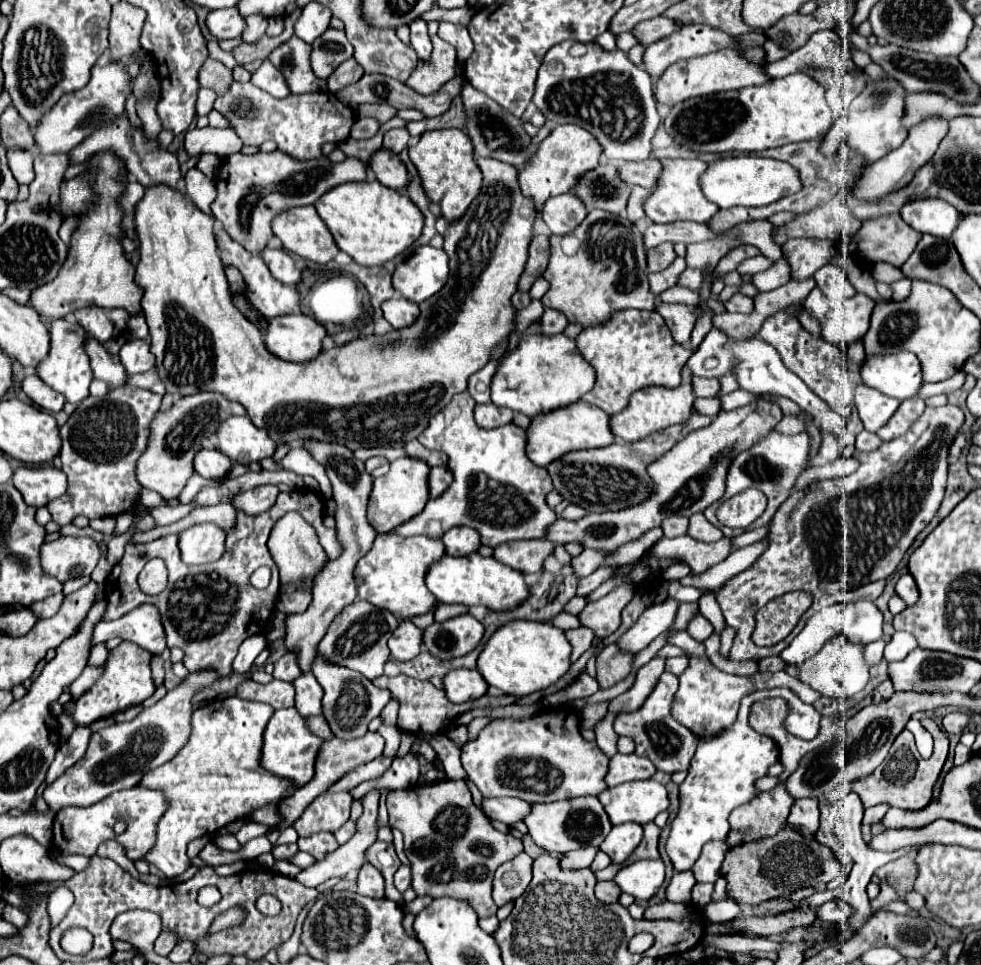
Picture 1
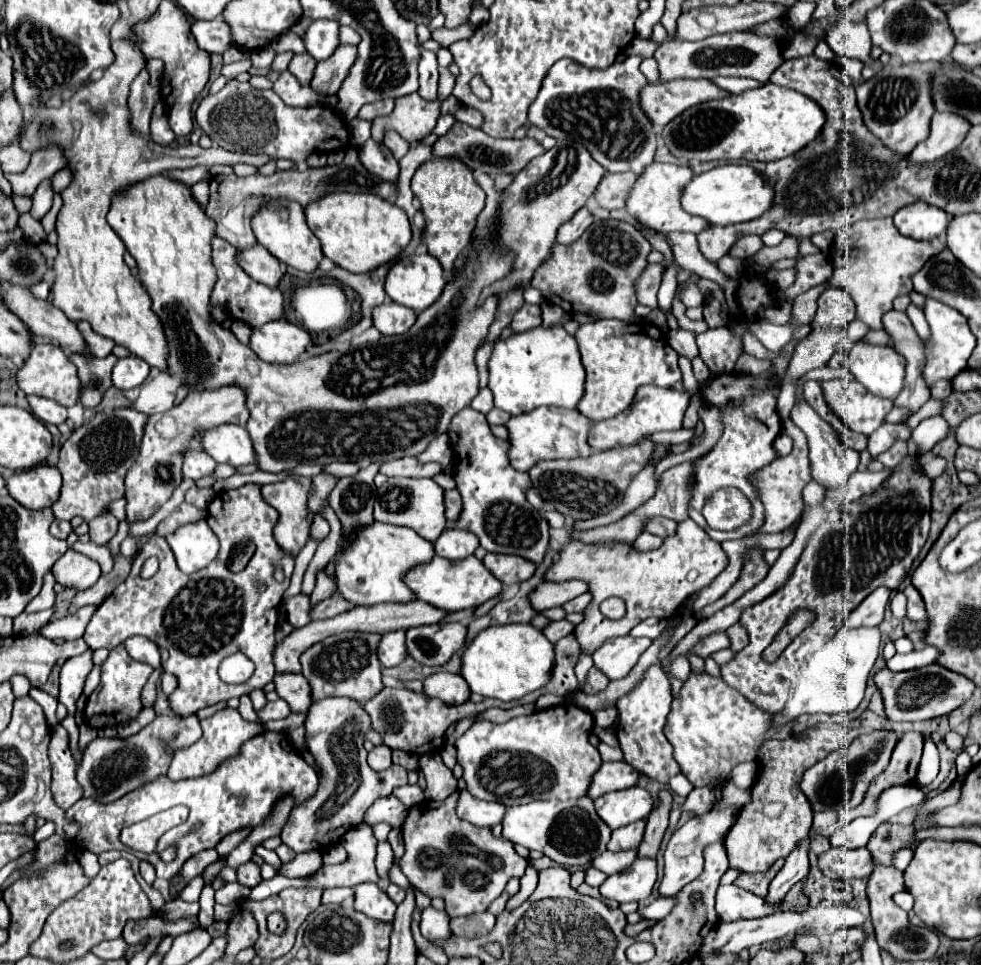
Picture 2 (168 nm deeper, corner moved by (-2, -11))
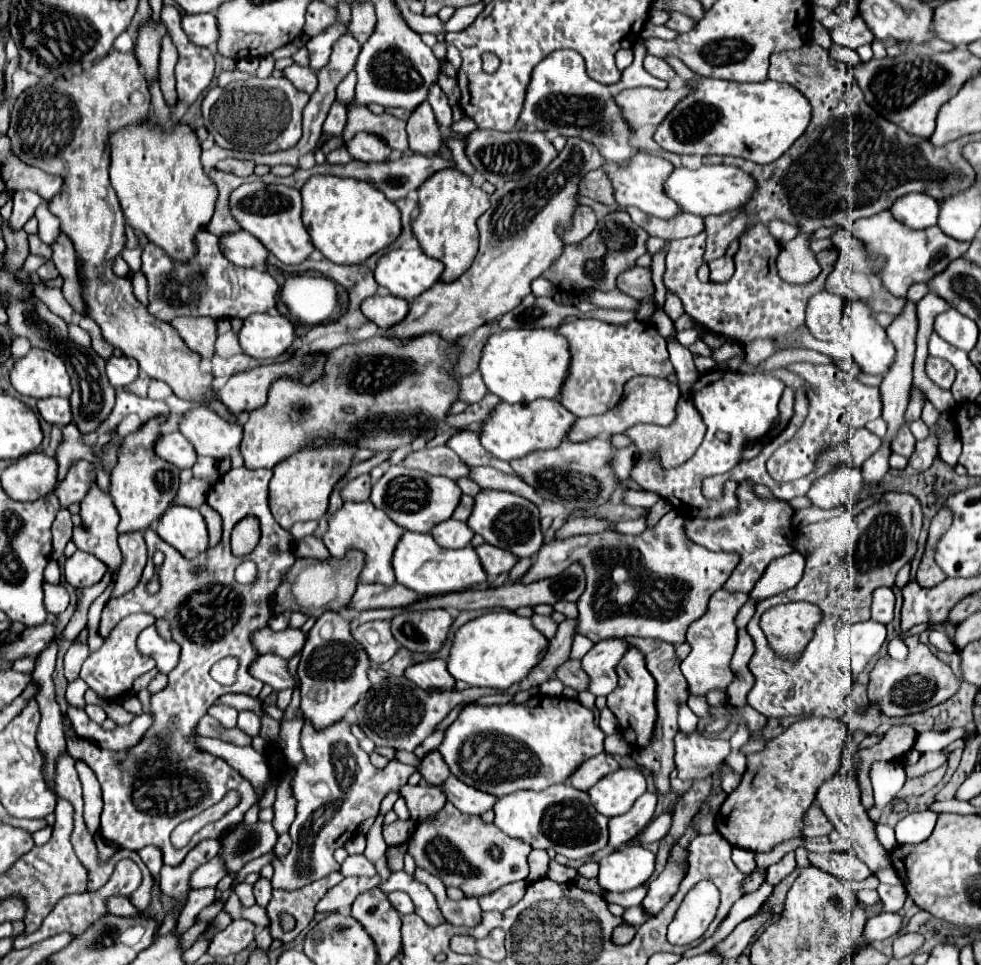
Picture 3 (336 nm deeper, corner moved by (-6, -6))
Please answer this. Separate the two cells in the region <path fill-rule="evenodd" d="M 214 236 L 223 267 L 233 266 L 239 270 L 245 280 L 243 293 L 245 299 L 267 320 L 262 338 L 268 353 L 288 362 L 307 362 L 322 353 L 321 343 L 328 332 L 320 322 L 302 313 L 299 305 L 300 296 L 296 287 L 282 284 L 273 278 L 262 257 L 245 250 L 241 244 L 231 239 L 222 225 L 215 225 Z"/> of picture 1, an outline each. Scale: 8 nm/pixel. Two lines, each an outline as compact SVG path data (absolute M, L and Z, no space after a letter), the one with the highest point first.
M220 224L215 225L214 236L223 267L233 266L239 270L241 276L243 276L243 280L245 280L245 290L243 293L245 299L255 310L259 311L266 320L285 314L302 313L299 305L300 296L296 287L282 284L273 278L273 275L269 272L267 265L265 265L260 255L245 250L241 244L231 239L231 236Z
M285 314L267 320L266 330L263 331L262 338L268 353L273 354L280 360L288 362L307 362L316 358L322 353L322 341L328 335L326 328L313 317L300 314Z

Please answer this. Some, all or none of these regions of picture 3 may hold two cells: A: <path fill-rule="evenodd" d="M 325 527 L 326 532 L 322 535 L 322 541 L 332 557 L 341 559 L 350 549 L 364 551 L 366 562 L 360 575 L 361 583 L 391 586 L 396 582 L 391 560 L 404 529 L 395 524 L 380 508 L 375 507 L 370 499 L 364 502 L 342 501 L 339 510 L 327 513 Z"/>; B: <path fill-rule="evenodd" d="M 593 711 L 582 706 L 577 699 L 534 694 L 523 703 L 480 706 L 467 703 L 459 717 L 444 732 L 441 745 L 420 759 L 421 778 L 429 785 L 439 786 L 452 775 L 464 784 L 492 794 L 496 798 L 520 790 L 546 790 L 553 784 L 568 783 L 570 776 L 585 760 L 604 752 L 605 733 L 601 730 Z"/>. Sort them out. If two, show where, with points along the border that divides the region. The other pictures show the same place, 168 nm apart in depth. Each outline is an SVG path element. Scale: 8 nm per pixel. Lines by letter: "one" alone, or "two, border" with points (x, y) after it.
A: one
B: two, border (435, 749), (439, 752), (451, 774)

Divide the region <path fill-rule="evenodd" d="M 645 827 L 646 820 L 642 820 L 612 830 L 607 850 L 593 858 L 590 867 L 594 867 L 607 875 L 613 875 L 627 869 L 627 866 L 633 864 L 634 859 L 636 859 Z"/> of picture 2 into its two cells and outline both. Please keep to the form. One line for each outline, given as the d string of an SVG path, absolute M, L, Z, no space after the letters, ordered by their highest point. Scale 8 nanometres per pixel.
M646 820L636 821L612 830L611 840L607 844L607 850L621 852L630 849L638 849L643 839Z
M630 849L621 852L604 851L598 857L591 860L590 867L598 869L607 875L613 875L619 873L623 869L627 869L627 866L633 864L636 859L638 849Z

